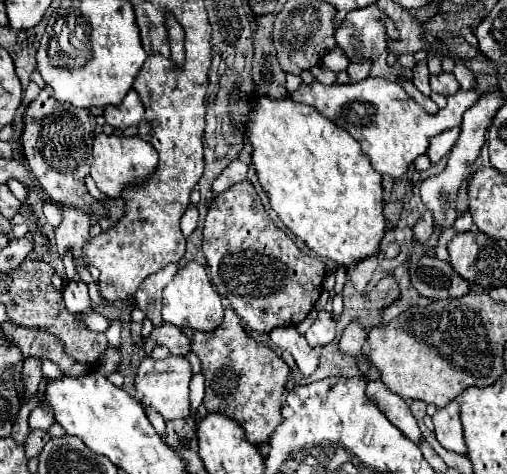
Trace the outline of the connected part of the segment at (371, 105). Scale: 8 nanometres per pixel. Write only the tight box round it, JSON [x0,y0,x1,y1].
[289,77,481,179]

